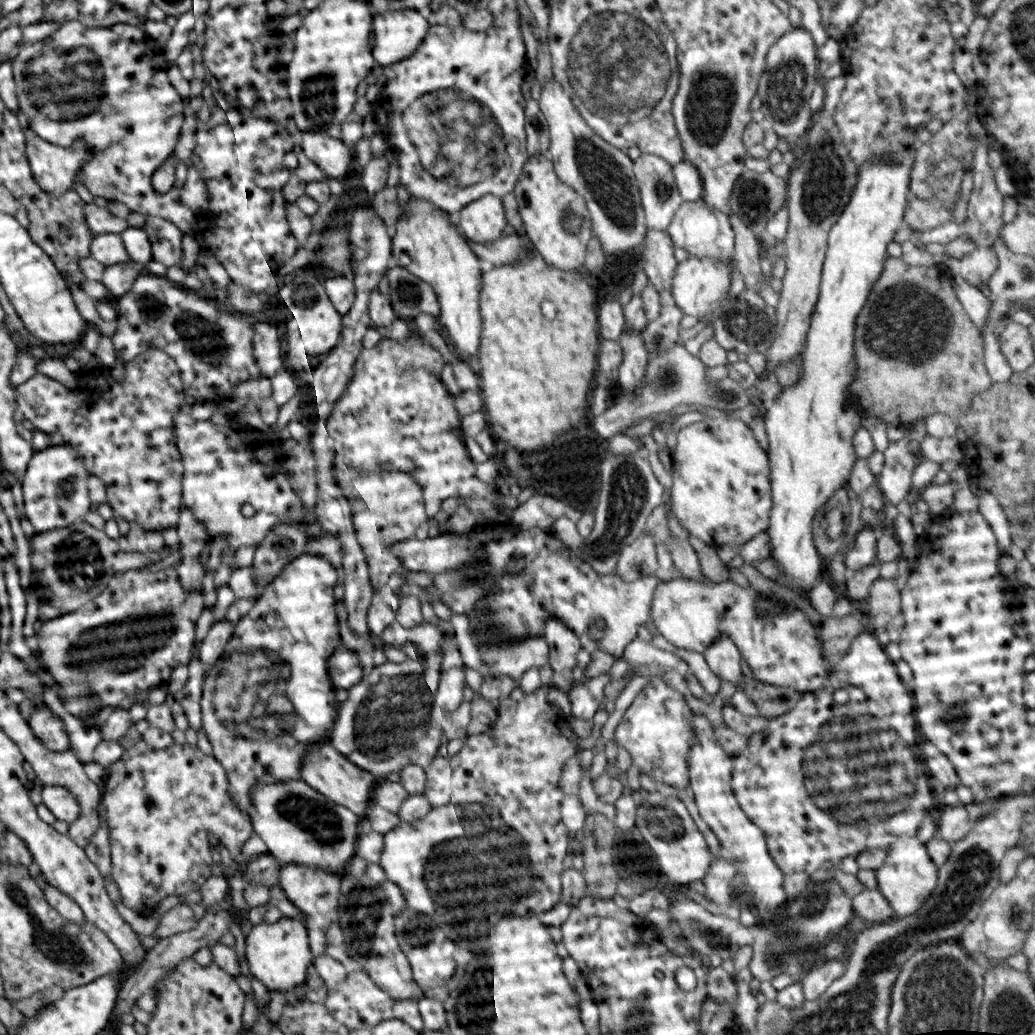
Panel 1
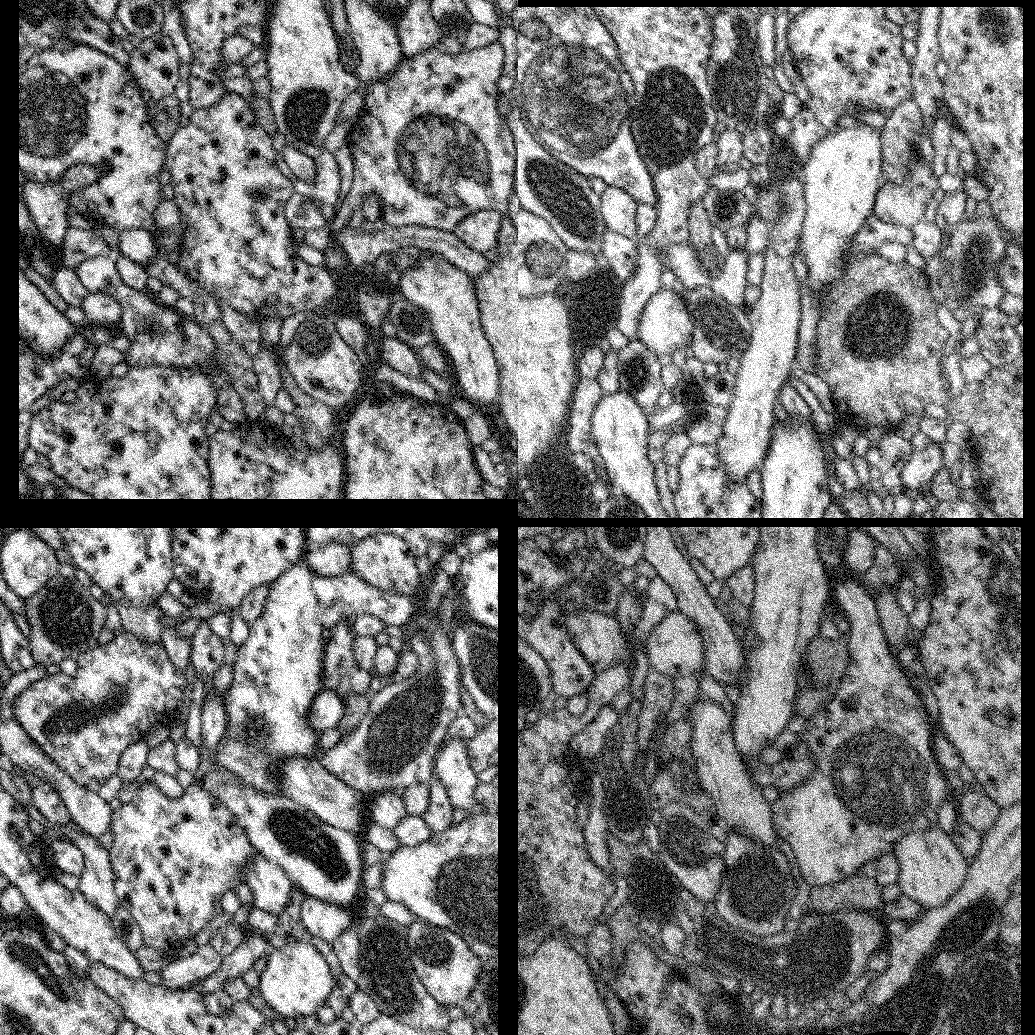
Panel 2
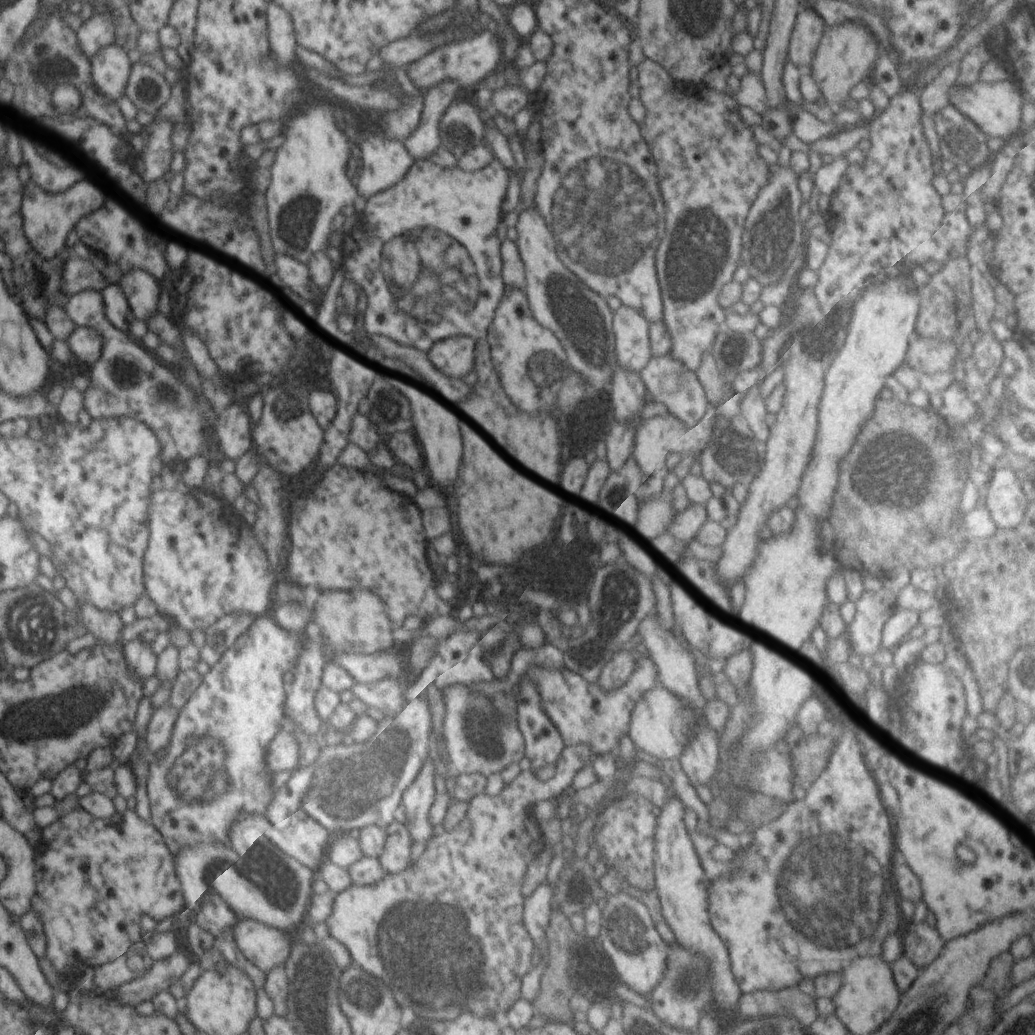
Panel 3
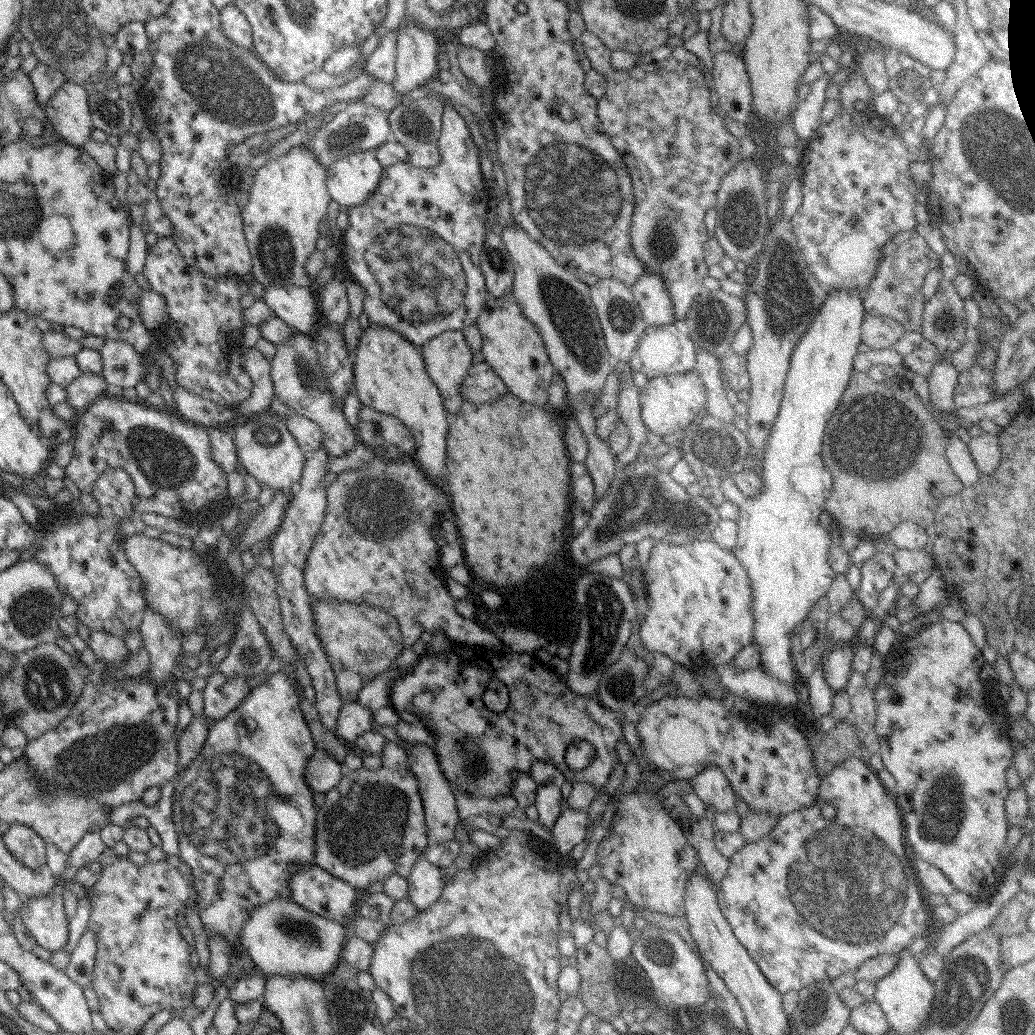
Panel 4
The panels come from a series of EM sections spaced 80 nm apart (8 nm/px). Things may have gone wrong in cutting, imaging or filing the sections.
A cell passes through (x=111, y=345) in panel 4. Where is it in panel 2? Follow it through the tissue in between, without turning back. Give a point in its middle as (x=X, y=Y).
(x=140, y=245)

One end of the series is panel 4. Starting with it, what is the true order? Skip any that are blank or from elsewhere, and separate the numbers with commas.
4, 1, 3, 2

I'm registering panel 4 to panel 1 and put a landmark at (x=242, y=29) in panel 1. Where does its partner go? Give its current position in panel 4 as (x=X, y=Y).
(x=191, y=176)

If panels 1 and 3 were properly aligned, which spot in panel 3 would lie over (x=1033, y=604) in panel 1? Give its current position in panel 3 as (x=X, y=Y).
(x=998, y=769)

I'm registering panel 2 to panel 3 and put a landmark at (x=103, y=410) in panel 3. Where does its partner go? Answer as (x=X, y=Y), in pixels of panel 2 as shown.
(x=141, y=366)

